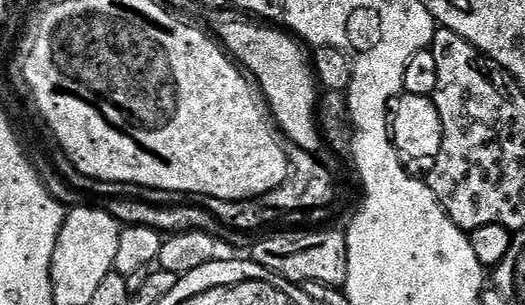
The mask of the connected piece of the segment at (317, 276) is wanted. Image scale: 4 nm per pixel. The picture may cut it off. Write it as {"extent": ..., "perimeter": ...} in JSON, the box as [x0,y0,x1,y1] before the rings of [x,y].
{"extent":[250,231,348,289],"perimeter":[[[343,231],[340,232],[288,232],[285,236],[268,236],[265,240],[260,240],[251,245],[250,258],[258,266],[262,266],[269,274],[275,274],[281,281],[287,282],[292,286],[303,286],[309,282],[313,284],[329,284],[331,288],[343,289],[348,282],[348,237]]]}

